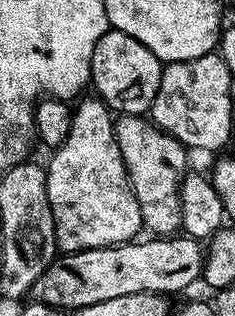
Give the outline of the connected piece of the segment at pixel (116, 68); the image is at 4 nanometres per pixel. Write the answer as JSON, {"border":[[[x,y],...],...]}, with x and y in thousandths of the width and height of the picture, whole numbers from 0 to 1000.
{"border":[[[464,92],[413,130],[387,184],[387,259],[400,297],[434,313],[477,354],[506,364],[621,367],[643,348],[651,307],[668,307],[668,269],[685,269],[698,203],[600,130],[549,117],[549,104]]]}

